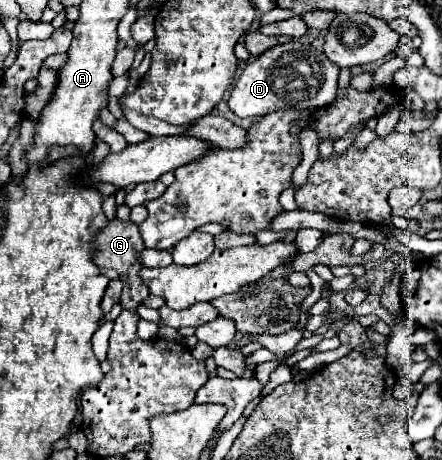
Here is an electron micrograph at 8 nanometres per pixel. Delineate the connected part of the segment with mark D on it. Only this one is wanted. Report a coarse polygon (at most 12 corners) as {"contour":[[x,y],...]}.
{"contour":[[299,40],[251,60],[227,104],[241,118],[323,108],[339,68]]}

